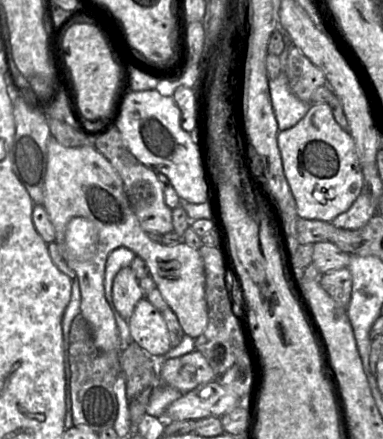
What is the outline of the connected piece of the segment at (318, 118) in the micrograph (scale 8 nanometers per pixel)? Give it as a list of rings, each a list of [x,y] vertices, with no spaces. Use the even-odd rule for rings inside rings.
[[[328,103],[310,104],[309,111],[296,125],[279,131],[277,144],[299,218],[332,222],[346,212],[362,192],[364,179],[354,139],[336,122]]]

